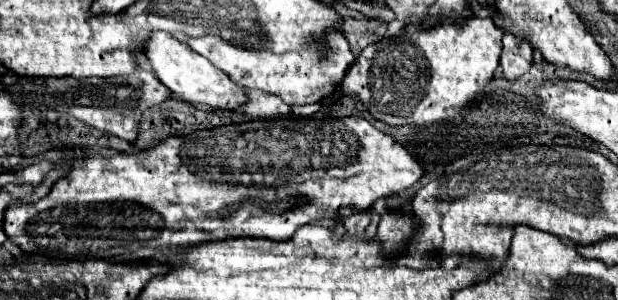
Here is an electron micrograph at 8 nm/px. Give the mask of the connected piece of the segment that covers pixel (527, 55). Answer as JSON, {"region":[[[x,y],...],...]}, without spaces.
{"region":[[[511,33],[503,35],[503,53],[501,53],[501,67],[503,67],[503,77],[513,81],[525,75],[531,69],[533,61],[533,51],[523,43],[523,39],[513,37]]]}

